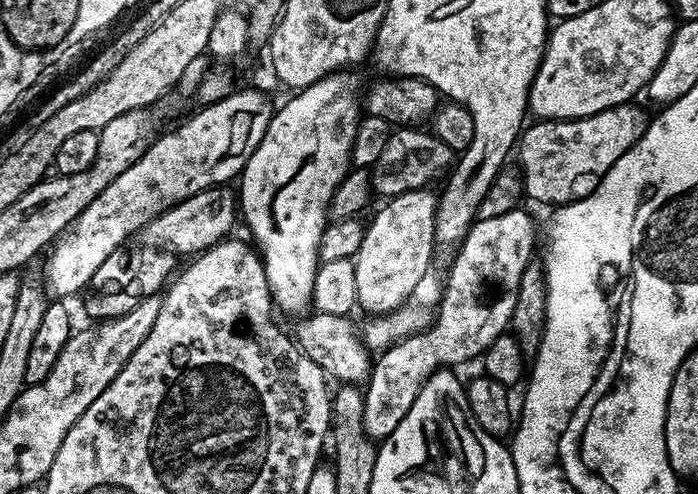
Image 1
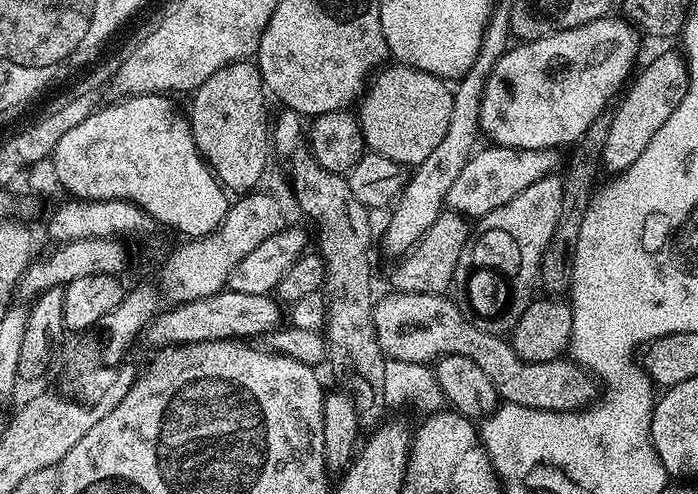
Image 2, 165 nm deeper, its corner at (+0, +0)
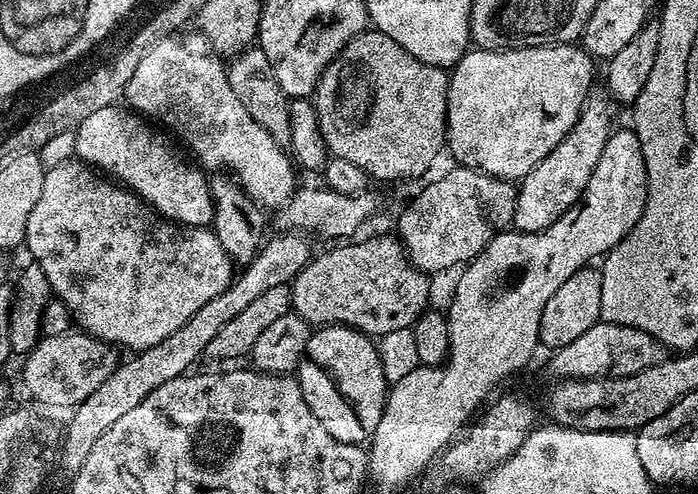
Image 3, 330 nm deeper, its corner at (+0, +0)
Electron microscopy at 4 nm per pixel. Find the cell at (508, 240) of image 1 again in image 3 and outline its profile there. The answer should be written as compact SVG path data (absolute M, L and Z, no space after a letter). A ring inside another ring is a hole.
M589 95L580 116L572 121L570 134L566 134L566 138L562 138L562 142L558 142L558 146L554 146L554 150L550 150L550 154L546 154L546 158L542 158L542 162L538 162L538 166L534 166L534 170L519 181L512 219L512 224L519 231L546 230L546 226L558 222L558 218L562 218L562 214L566 214L566 210L578 202L582 190L586 190L592 167L598 163L602 146L606 146L614 128L612 112L608 109L609 101L603 95L596 95Z

